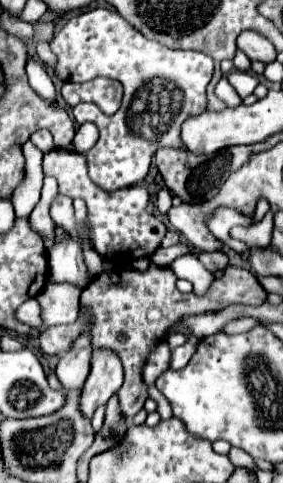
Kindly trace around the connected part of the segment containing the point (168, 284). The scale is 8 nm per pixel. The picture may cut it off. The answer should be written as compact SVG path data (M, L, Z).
M150 263L148 271L140 273L136 269L114 269L104 271L94 277L80 295L80 317L72 325L48 327L40 333L40 351L44 355L62 355L72 349L74 341L84 333L86 323L90 323L90 343L92 349L110 349L114 351L124 367L124 383L116 391L120 401L122 417L132 419L148 399L146 385L142 383L140 369L146 351L160 343L174 319L194 313L218 313L228 305L260 305L266 301L264 287L256 281L254 273L242 267L228 267L222 279L216 279L206 295L180 293L176 289L176 277L168 267L158 267Z

